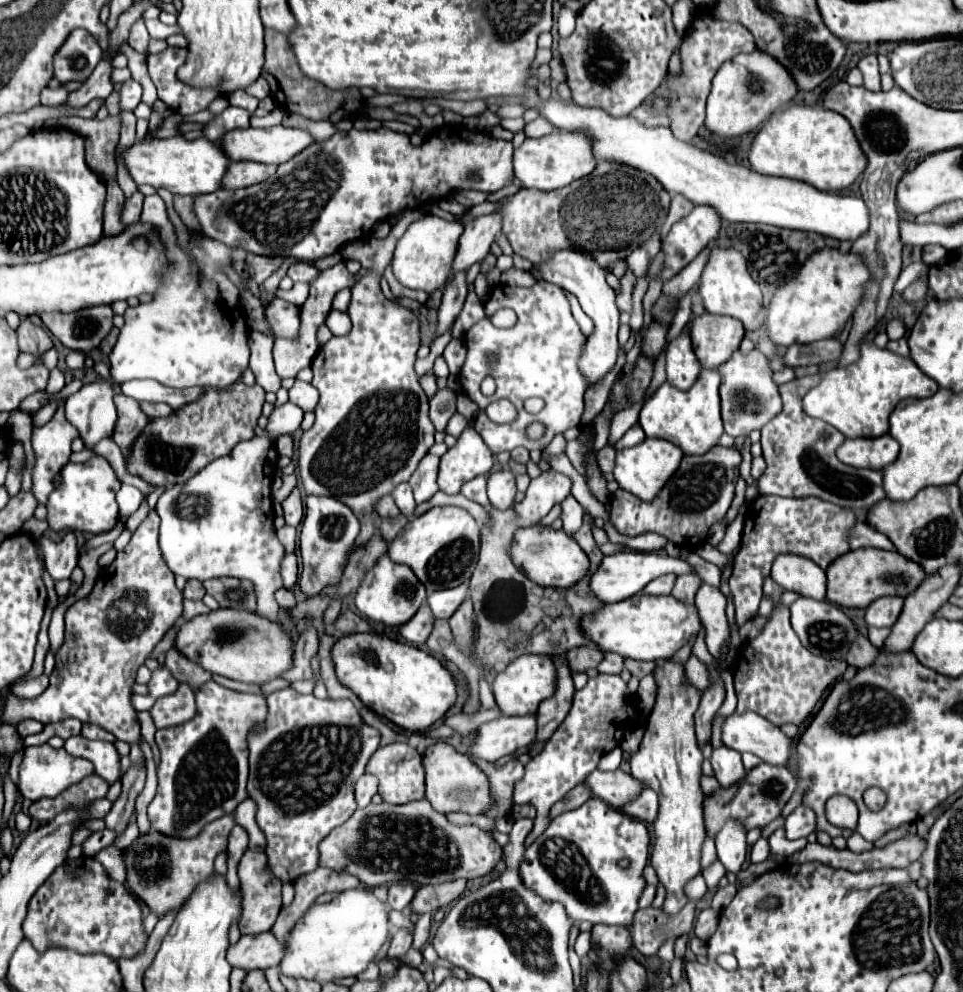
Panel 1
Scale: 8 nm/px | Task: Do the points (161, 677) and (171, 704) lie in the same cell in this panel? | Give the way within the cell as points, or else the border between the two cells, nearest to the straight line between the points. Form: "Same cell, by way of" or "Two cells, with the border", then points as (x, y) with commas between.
Two cells, with the border (151, 709), (159, 697), (176, 693), (180, 684)

